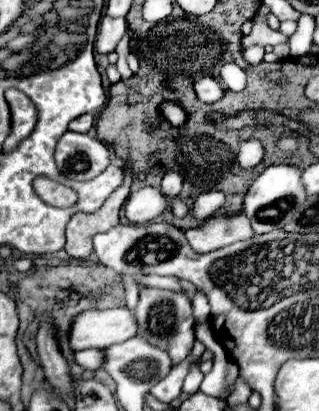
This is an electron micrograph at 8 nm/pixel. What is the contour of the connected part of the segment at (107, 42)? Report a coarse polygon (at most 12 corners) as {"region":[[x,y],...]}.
{"region":[[102,17],[96,51],[112,53],[126,33],[126,19]]}

